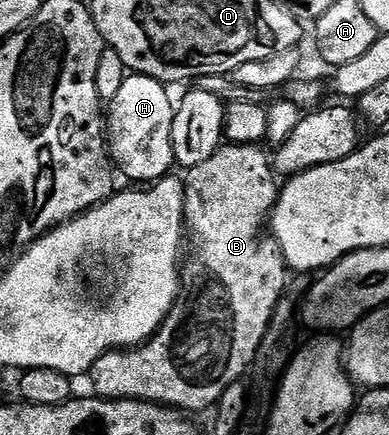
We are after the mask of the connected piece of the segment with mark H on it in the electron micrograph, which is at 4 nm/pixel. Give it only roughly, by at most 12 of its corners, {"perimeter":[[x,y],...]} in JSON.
{"perimeter":[[129,73],[106,106],[115,169],[136,184],[173,169],[174,98]]}

